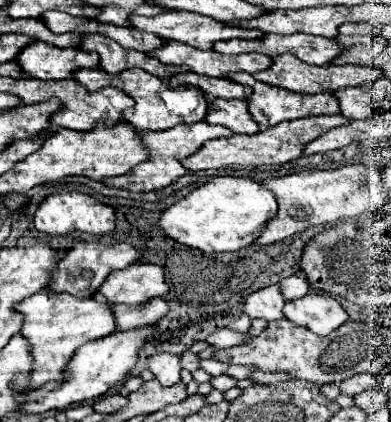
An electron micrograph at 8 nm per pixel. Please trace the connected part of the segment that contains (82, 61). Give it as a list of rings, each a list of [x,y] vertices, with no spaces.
[[[36,41],[20,53],[18,65],[26,75],[36,79],[72,79],[78,69],[100,69],[100,57],[98,53],[60,49],[56,45]]]

